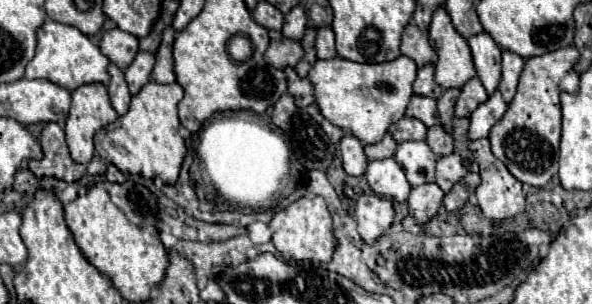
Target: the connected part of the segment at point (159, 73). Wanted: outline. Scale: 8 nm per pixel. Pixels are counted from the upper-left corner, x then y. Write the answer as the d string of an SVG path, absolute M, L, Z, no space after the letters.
M167 27L163 31L163 39L161 45L155 53L155 67L151 73L151 79L155 83L173 83L175 81L175 73L173 73L173 39L175 39L175 31L171 27Z

